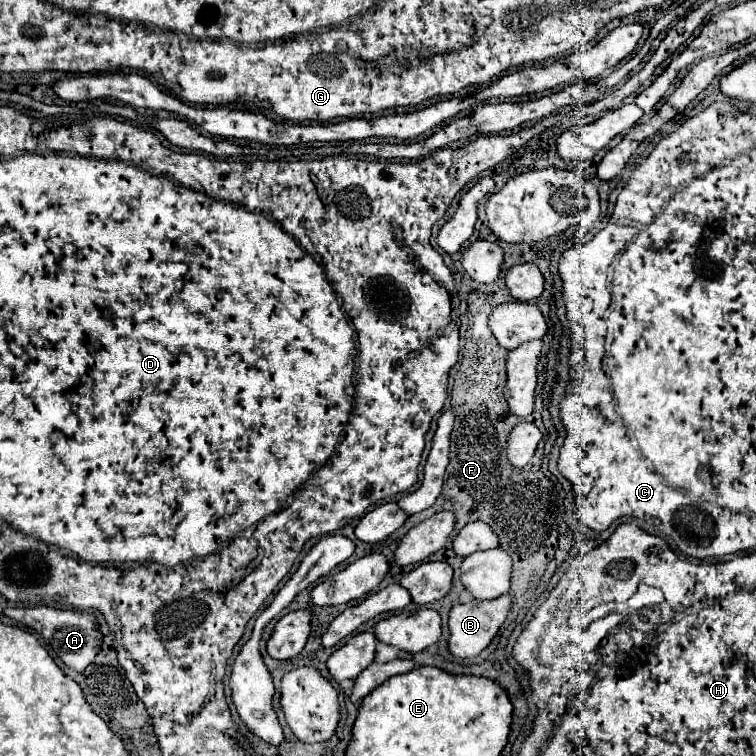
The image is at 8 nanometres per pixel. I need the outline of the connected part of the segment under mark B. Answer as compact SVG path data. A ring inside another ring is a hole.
M504 594L496 600L472 600L468 604L454 606L450 610L450 620L448 620L448 628L450 628L448 648L450 648L450 652L460 658L478 656L492 642L492 638L498 634L510 608L512 608L512 594Z

